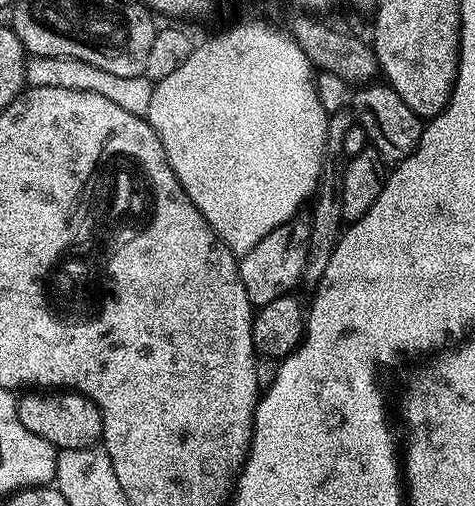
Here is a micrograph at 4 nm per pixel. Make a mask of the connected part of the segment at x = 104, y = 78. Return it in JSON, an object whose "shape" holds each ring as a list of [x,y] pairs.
{"shape":[[[30,55],[24,63],[24,79],[31,87],[55,87],[56,89],[76,89],[84,93],[100,93],[100,97],[108,97],[108,101],[120,105],[120,109],[128,109],[128,113],[143,117],[150,114],[154,83],[146,75],[116,77],[116,73],[96,69],[96,65],[88,65],[88,61],[80,61],[72,57]]]}

